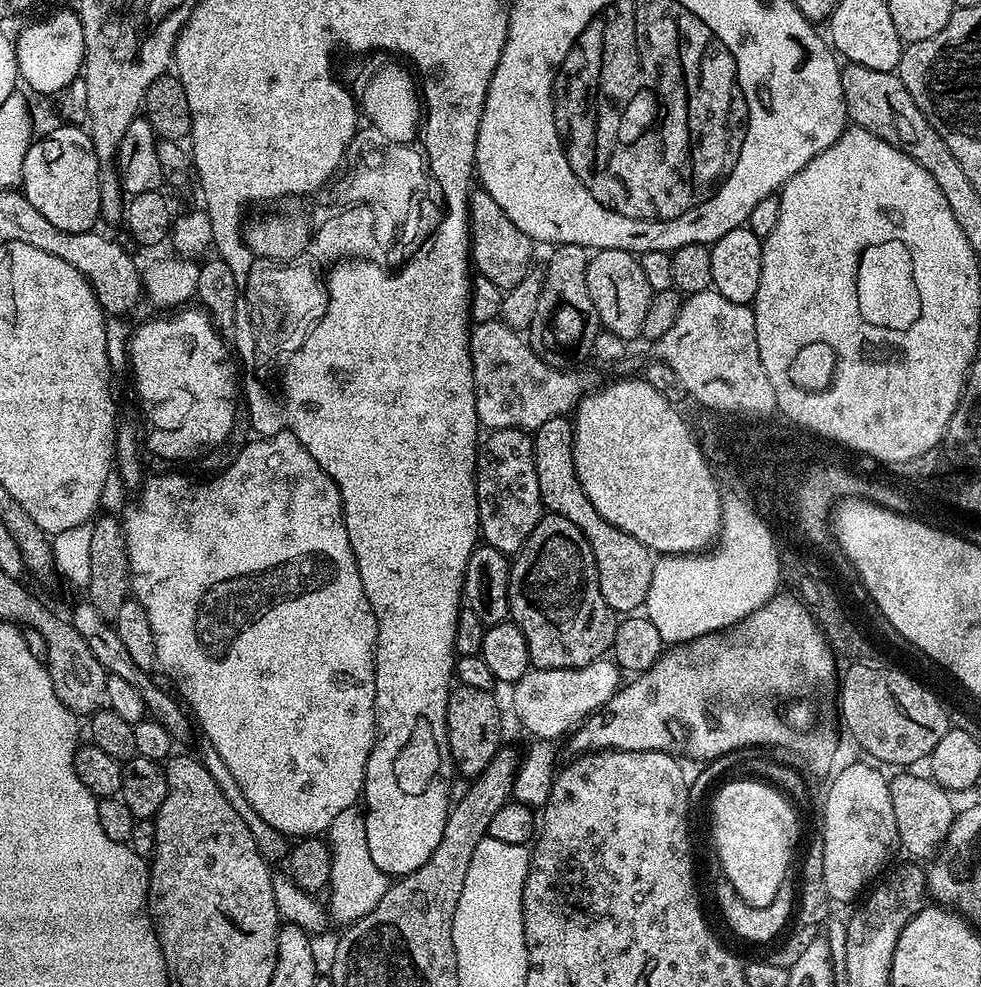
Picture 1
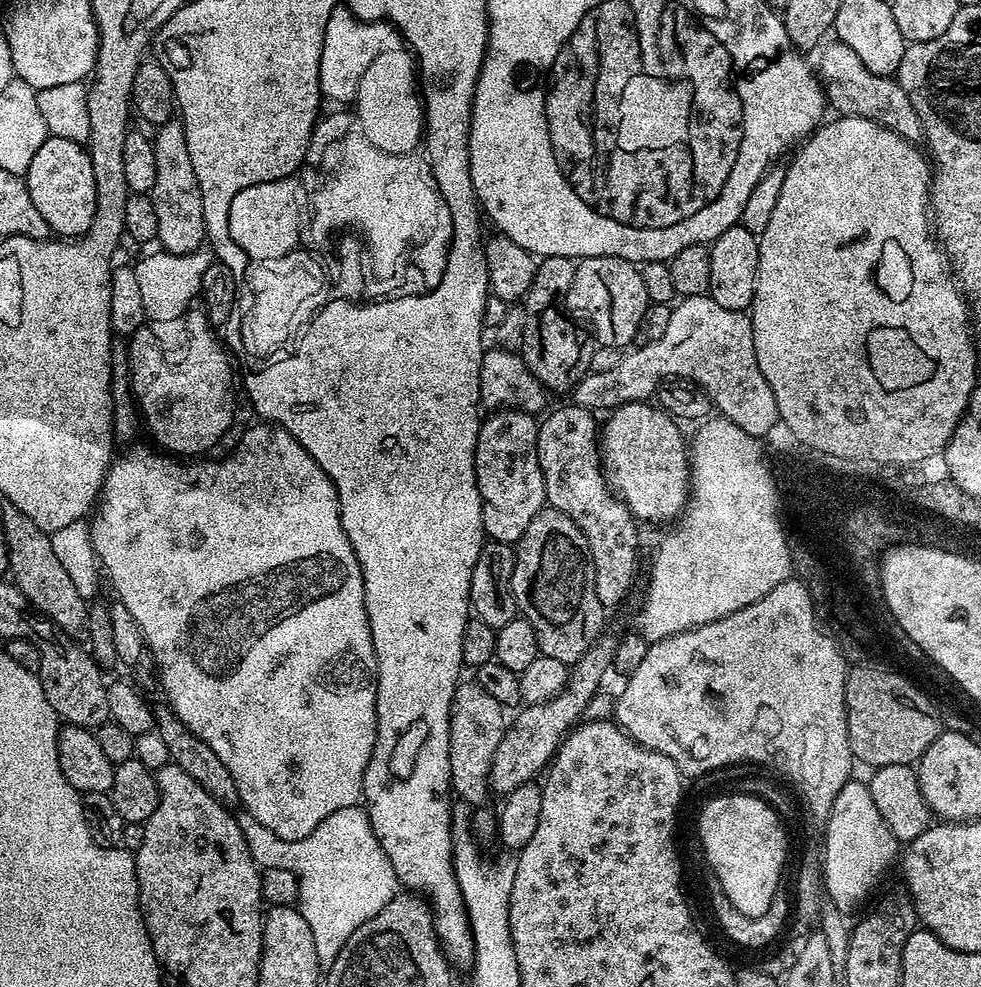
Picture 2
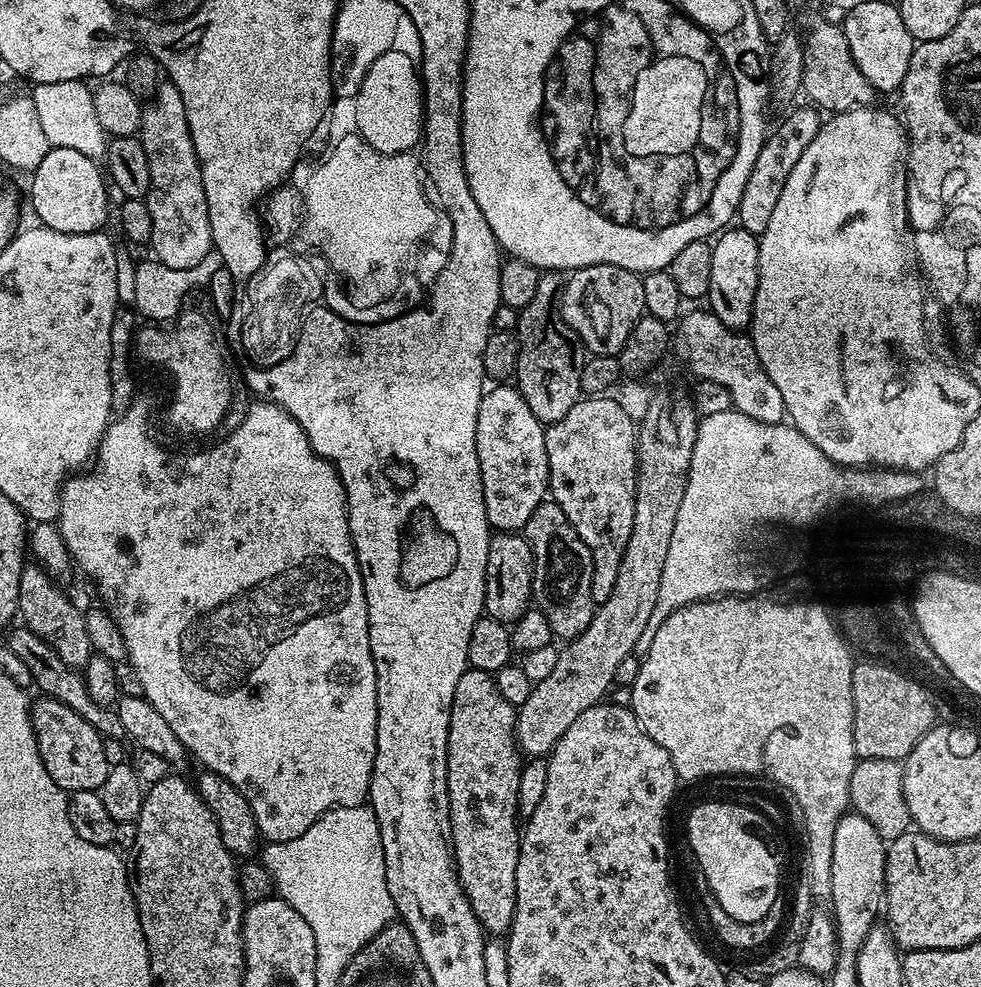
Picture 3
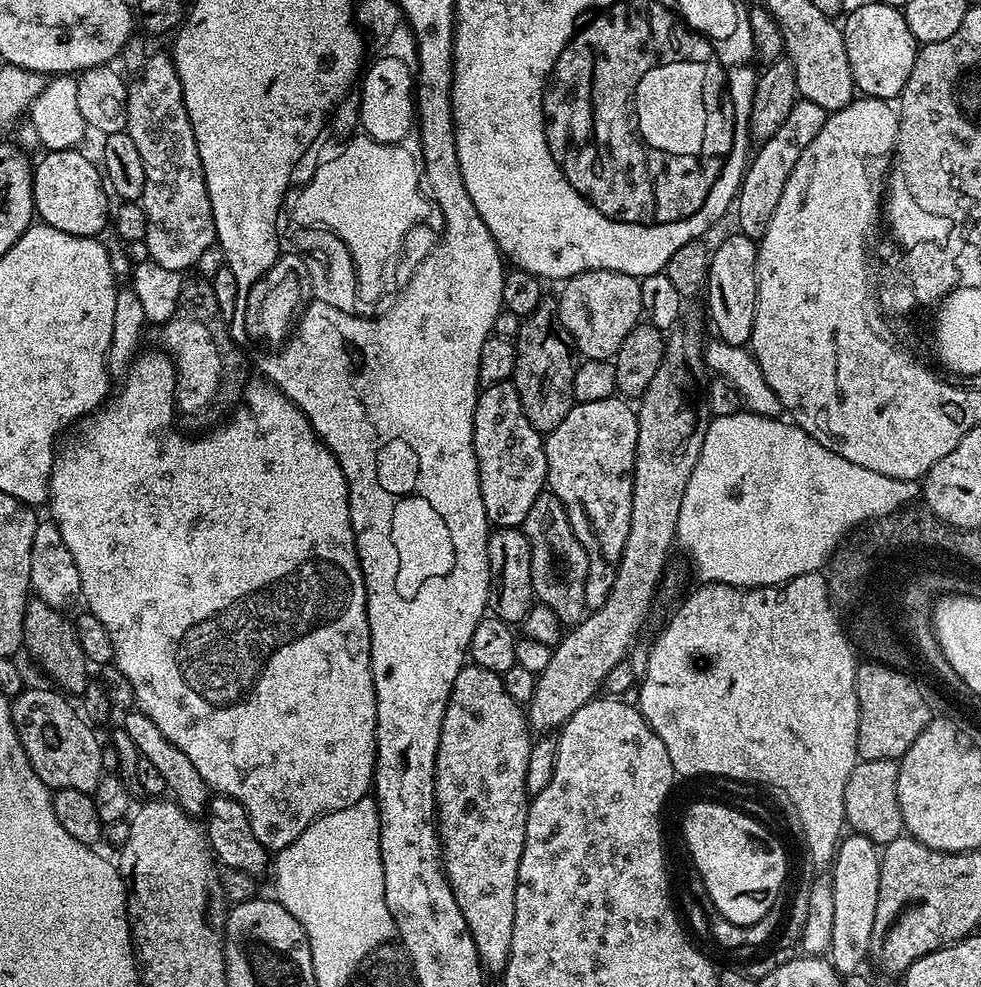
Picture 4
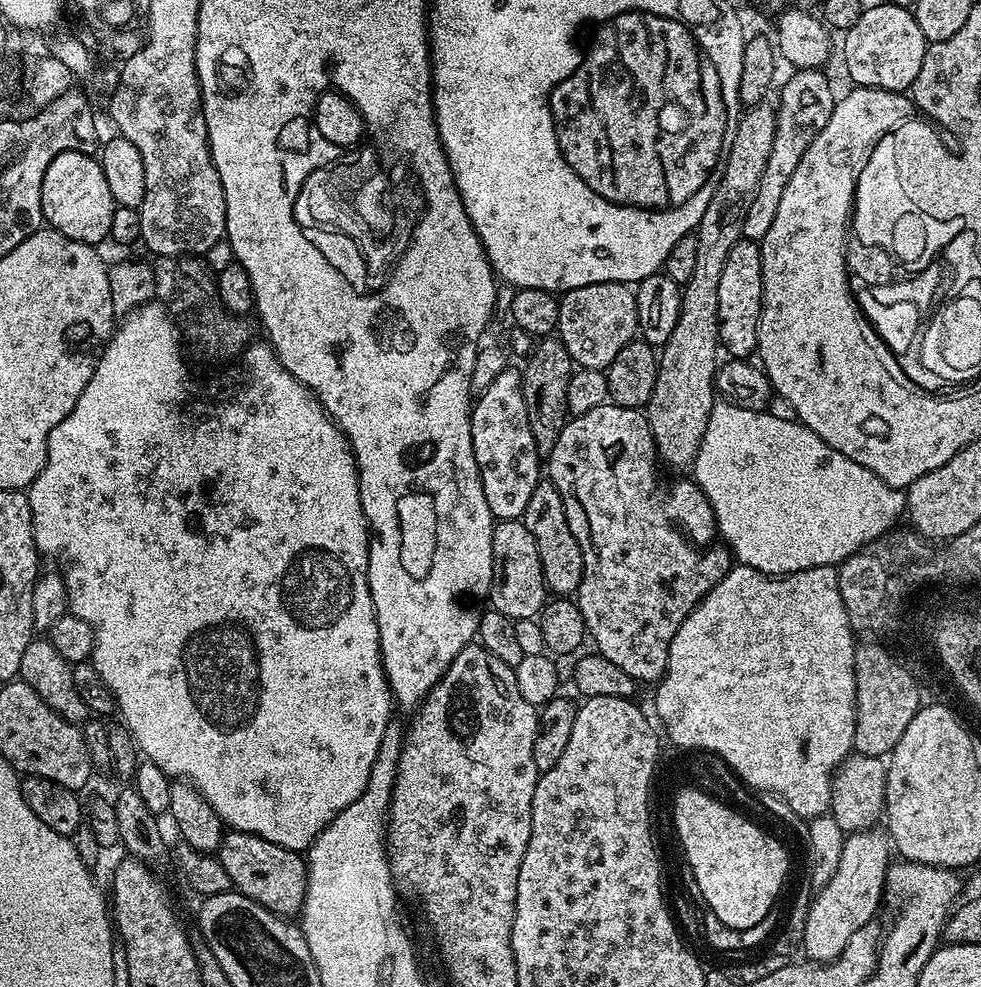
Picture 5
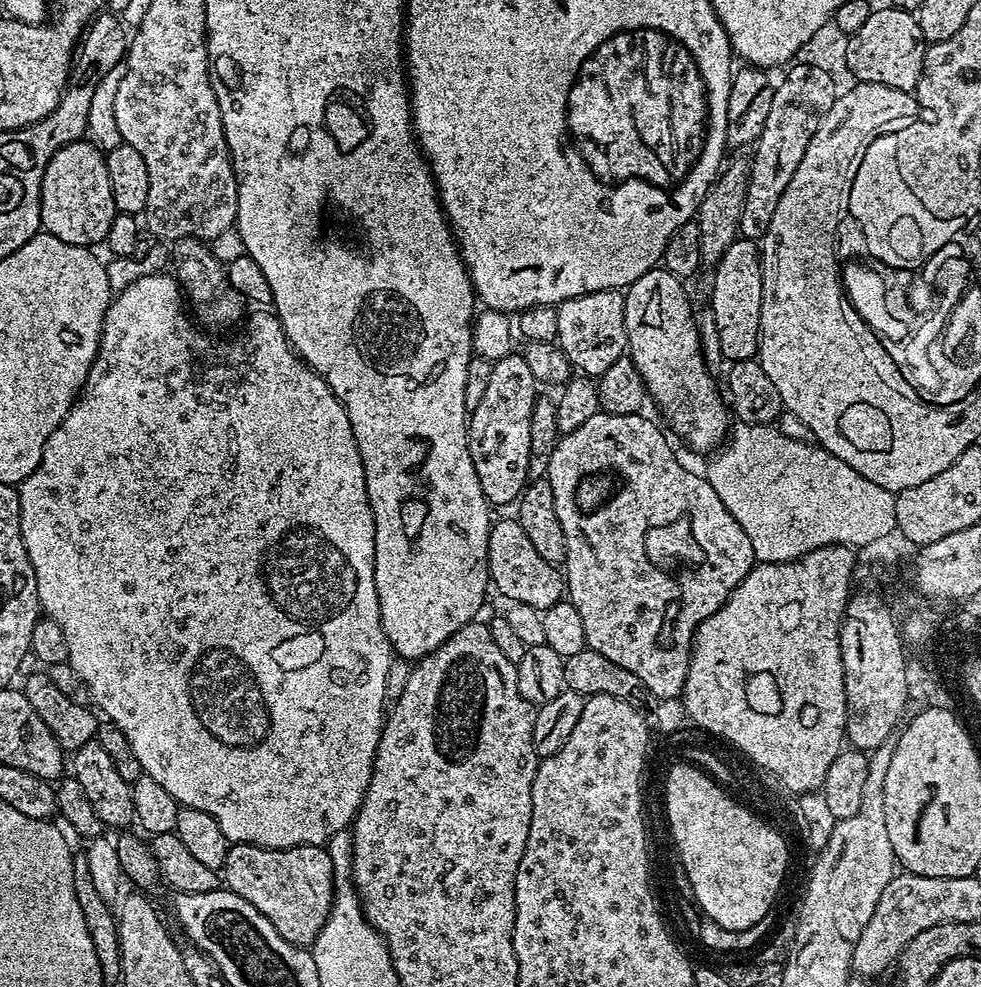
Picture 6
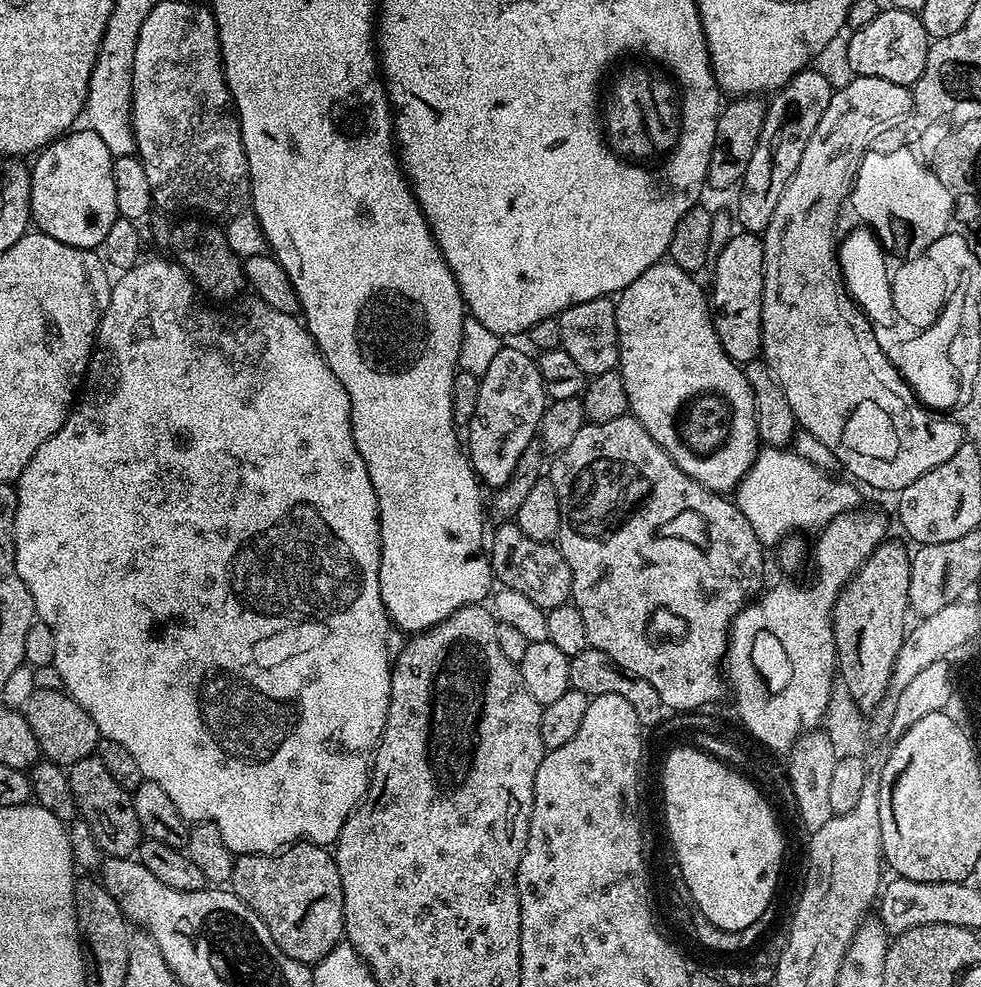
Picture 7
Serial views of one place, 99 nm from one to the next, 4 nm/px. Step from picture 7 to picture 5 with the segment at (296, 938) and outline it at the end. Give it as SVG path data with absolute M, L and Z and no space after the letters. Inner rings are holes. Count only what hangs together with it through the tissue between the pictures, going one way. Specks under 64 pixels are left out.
M228 830L220 843L218 859L222 862L222 870L230 874L235 891L258 902L276 916L292 918L303 909L308 873L305 857L301 853L274 846L274 842L266 842L249 832Z

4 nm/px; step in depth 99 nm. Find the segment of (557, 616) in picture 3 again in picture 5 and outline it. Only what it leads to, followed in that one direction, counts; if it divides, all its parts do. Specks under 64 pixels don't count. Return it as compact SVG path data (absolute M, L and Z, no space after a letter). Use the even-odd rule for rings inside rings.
M541 479L540 484L534 486L534 494L530 494L530 502L526 502L522 519L526 530L534 534L538 558L542 558L542 574L549 593L556 598L571 597L580 589L584 577L582 550L578 546L578 538L574 538L574 530L570 530L570 522L566 522L562 494L558 494L551 480Z

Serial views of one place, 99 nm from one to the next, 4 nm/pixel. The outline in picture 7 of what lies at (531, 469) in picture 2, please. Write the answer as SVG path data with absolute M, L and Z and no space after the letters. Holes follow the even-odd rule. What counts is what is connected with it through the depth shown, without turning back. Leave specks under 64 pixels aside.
M500 348L486 372L479 376L477 406L466 427L468 460L485 489L495 490L510 480L518 458L537 439L545 407L542 374L538 374L535 359L520 348Z

